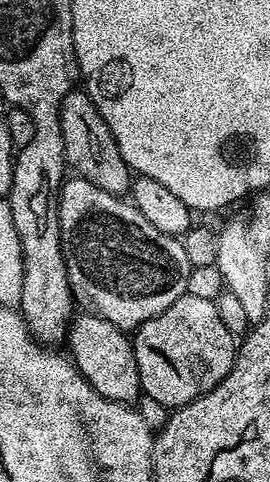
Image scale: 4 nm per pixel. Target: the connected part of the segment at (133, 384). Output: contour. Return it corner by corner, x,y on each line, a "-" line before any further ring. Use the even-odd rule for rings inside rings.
74,315
67,333
68,355
78,372
99,395
120,404
132,405
142,395
139,366
135,366
133,341
122,329
102,316

